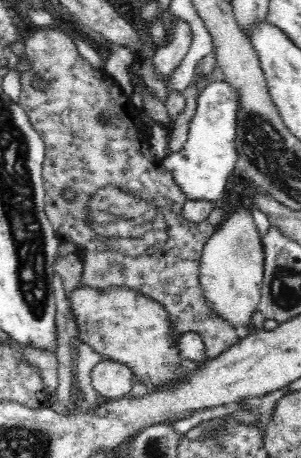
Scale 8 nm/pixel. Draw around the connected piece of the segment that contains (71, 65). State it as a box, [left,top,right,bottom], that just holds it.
[18,28,240,360]

